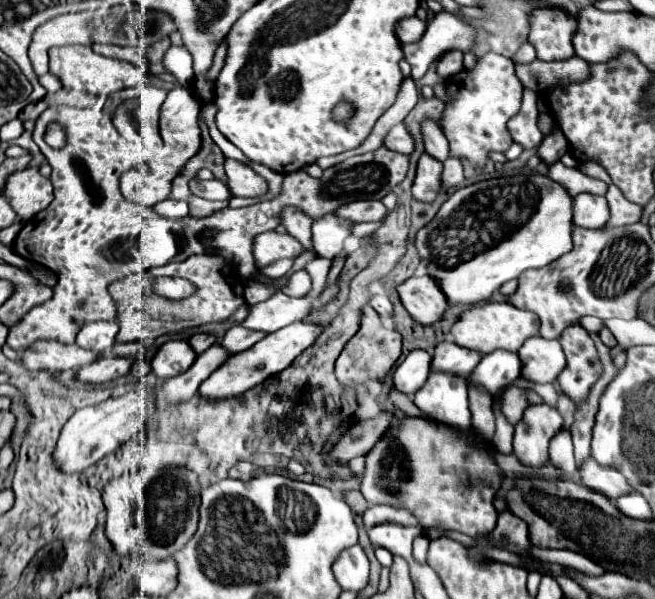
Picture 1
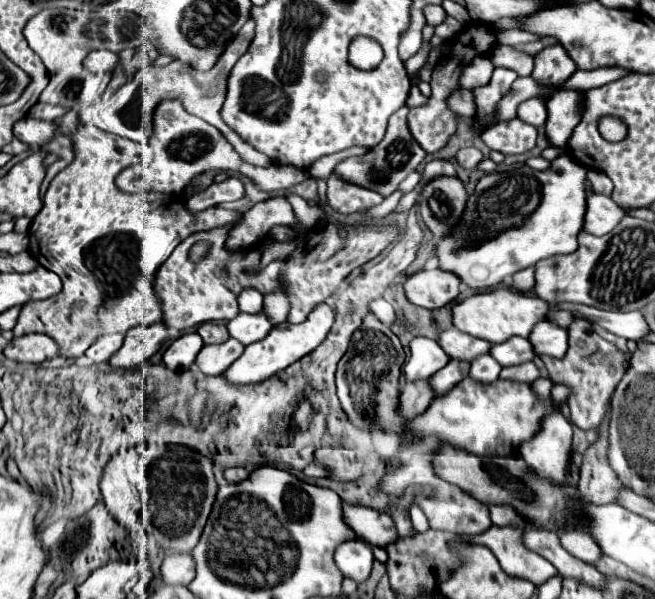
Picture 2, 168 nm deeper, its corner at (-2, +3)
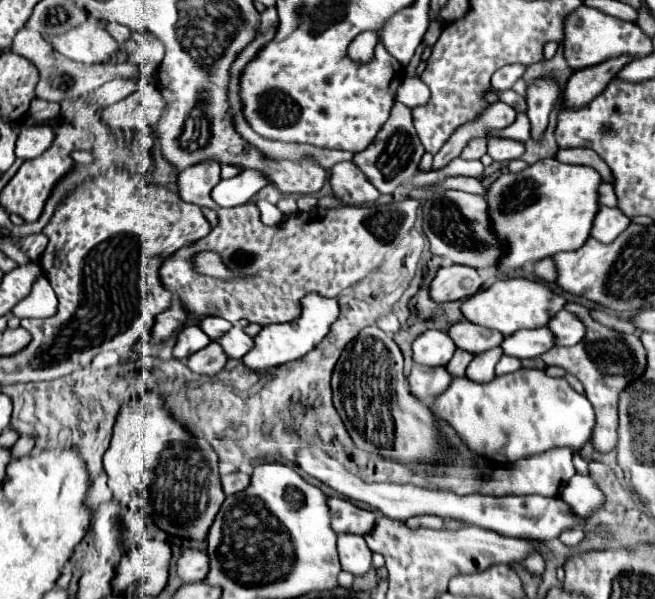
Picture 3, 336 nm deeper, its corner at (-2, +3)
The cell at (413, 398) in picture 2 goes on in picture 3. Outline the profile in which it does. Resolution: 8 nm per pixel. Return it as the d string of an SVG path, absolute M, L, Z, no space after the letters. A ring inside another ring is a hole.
M412 367L412 373L408 375L408 383L410 383L410 393L414 393L416 399L426 401L426 399L434 399L438 393L444 393L446 387L450 385L452 377L448 371L444 371L444 367L436 367L436 369L428 369L428 367Z

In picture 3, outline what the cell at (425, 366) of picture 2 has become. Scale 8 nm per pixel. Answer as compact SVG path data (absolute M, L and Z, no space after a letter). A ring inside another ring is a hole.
M426 331L412 343L412 359L426 367L444 367L454 355L452 339L442 331Z

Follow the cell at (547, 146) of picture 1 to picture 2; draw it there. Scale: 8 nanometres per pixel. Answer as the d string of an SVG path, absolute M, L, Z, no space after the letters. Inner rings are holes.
M554 91L546 101L548 119L546 119L546 135L554 147L566 149L566 137L572 135L574 127L582 119L582 95L584 91Z

